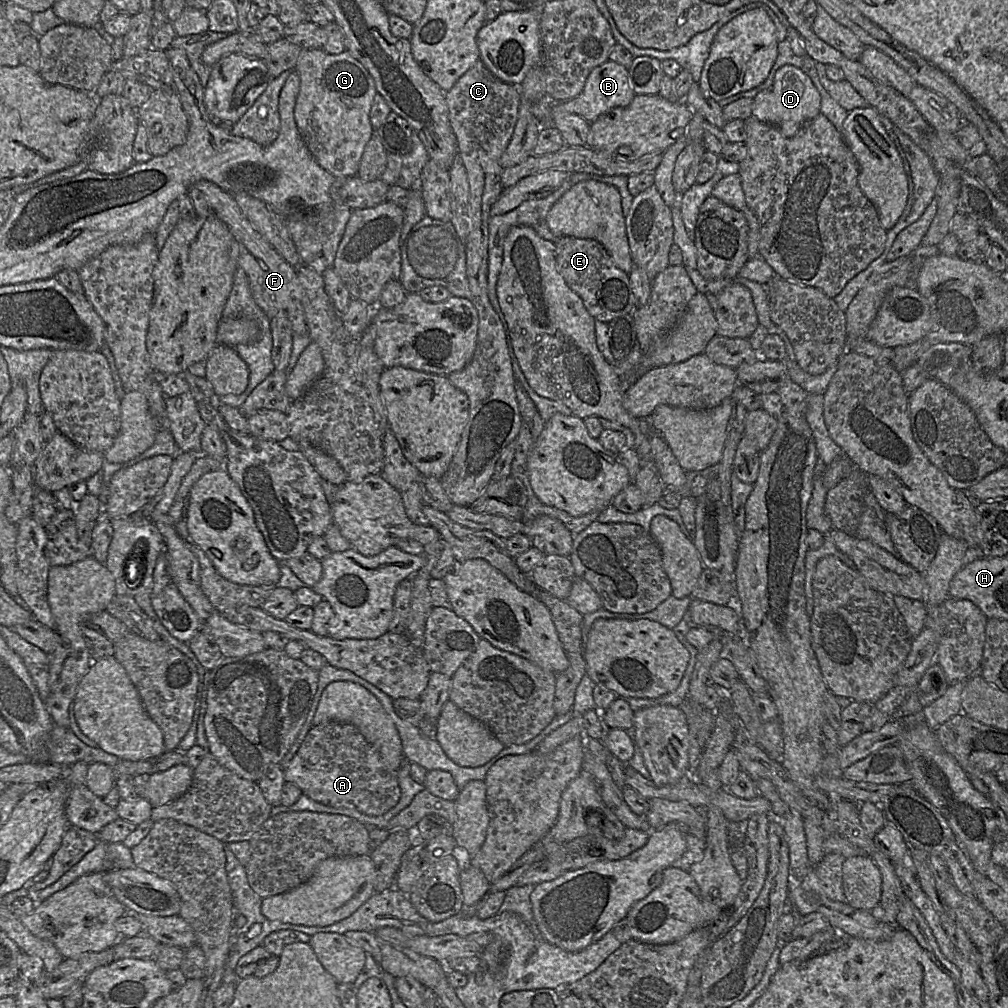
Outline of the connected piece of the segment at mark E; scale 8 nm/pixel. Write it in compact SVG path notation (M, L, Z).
M569 236L559 237L555 244L555 258L558 272L568 287L582 300L588 313L597 321L610 321L632 314L638 307L634 297L629 274L621 270L596 240Z

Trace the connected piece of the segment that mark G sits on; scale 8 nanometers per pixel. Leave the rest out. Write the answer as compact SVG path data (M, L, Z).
M320 48L303 49L294 71L299 76L294 119L311 156L335 178L357 176L364 148L375 132L369 117L377 94L373 78L346 50L329 54Z

